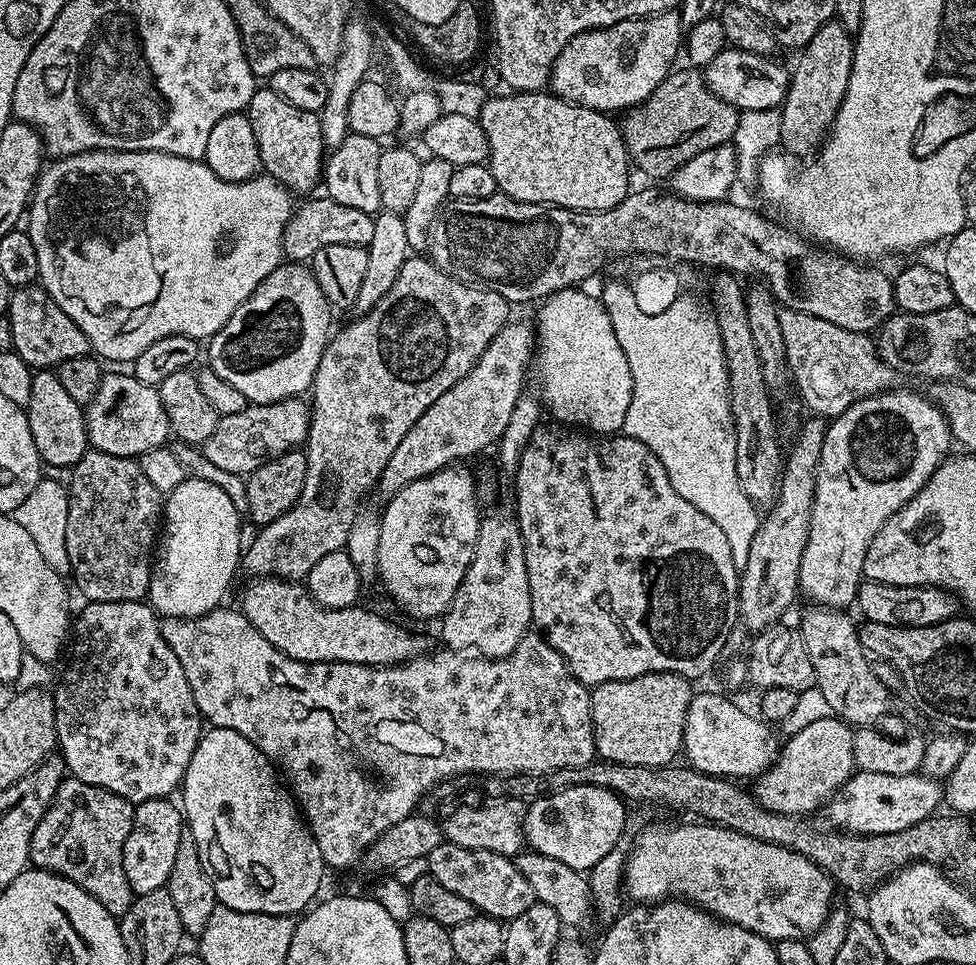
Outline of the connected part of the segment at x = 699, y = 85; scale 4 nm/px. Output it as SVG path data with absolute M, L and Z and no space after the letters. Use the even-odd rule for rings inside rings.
M683 67L669 72L650 98L635 108L627 109L622 116L624 145L628 148L629 161L635 167L637 164L646 175L660 181L690 162L694 154L729 143L740 121L738 109L713 94L697 69Z

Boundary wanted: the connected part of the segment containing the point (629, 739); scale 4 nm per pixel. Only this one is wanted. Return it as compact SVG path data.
M647 672L629 680L597 684L592 694L592 730L596 735L596 755L601 761L663 768L681 755L686 714L694 688L685 677L673 672Z

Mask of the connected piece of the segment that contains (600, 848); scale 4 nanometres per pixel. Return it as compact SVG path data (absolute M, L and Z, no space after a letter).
M574 785L572 789L539 796L527 805L524 839L531 851L558 858L558 862L587 873L621 843L624 819L628 816L624 807L625 801L615 792L596 785Z

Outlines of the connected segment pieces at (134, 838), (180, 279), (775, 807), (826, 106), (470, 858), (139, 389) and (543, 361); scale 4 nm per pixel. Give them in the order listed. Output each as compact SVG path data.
M165 798L135 805L130 838L126 838L126 846L122 850L122 866L126 870L126 882L130 882L136 896L165 887L170 878L170 870L174 870L174 857L178 855L178 842L186 831L186 821L181 809L177 805L175 808L172 802Z
M83 152L53 159L41 171L26 213L26 231L34 242L34 250L38 250L39 283L80 327L82 334L86 334L91 351L105 361L131 362L138 358L138 354L142 354L142 350L146 350L146 346L158 342L158 338L182 334L203 341L226 326L230 314L234 314L234 310L238 310L238 306L242 306L242 302L246 302L246 298L250 298L250 294L254 294L260 283L280 267L285 259L284 231L294 211L292 199L293 193L267 174L242 182L226 182L199 160L187 160L165 152Z
M824 714L821 720L812 720L800 728L788 741L783 741L776 759L765 772L755 777L754 795L767 811L782 815L807 817L825 807L839 792L840 787L854 774L853 729L843 720Z
M829 22L810 38L810 42L799 49L796 69L793 67L788 81L788 93L784 96L784 103L780 113L780 144L789 153L801 154L808 152L821 143L822 137L831 129L834 118L842 106L842 98L846 98L846 86L850 82L852 73L852 59L854 58L853 35L838 22Z
M445 842L430 850L426 867L427 875L433 880L446 886L446 890L451 890L453 894L466 898L466 902L470 902L477 913L490 916L494 920L513 920L518 918L518 914L530 910L530 906L538 903L534 886L526 882L526 877L519 872L515 859L510 856L491 853L490 850L467 849Z
M109 371L100 380L98 394L86 406L84 421L88 427L89 445L95 451L138 458L142 454L146 454L146 450L165 447L170 440L170 429L159 391L153 385L138 382L136 376L129 374L127 371L124 372Z
M579 287L563 288L550 294L539 305L534 319L536 347L534 349L534 376L540 379L540 396L552 411L551 419L565 426L575 426L592 434L616 434L626 422L626 410L630 410L630 398L634 382L630 374L630 362L618 346L618 334L610 322L610 314L603 303Z

